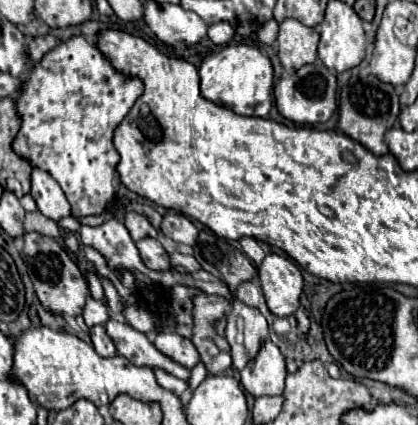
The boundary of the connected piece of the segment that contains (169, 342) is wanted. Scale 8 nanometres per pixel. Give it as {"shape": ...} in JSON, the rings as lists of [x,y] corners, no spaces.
{"shape":[[[160,331],[154,339],[154,345],[158,351],[166,353],[170,359],[178,361],[180,365],[186,365],[188,369],[192,369],[200,361],[194,343],[188,337],[178,335],[176,331]]]}

